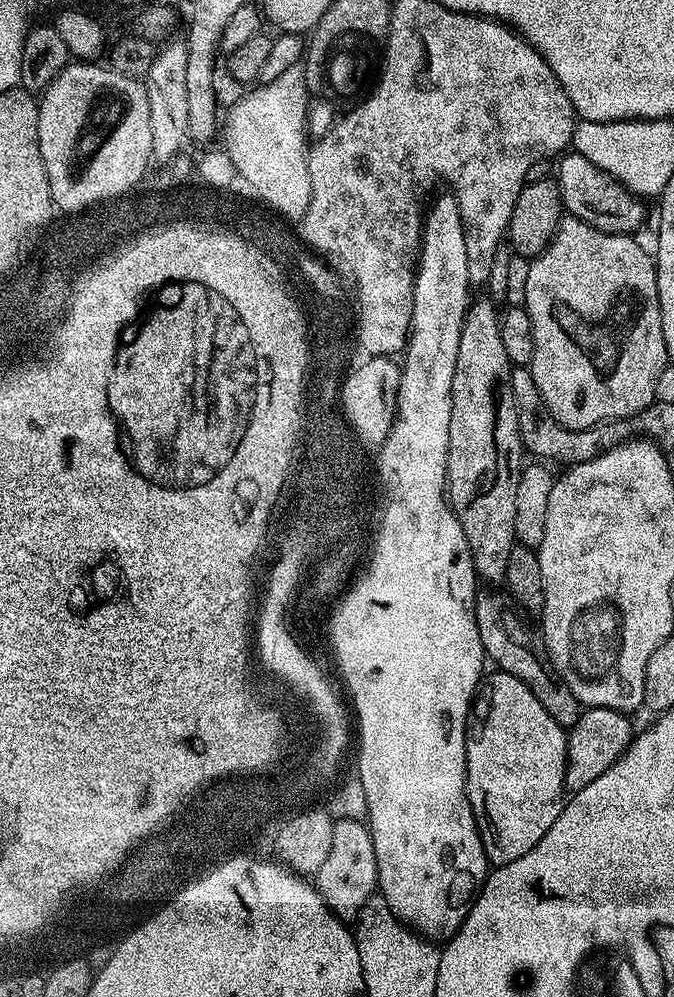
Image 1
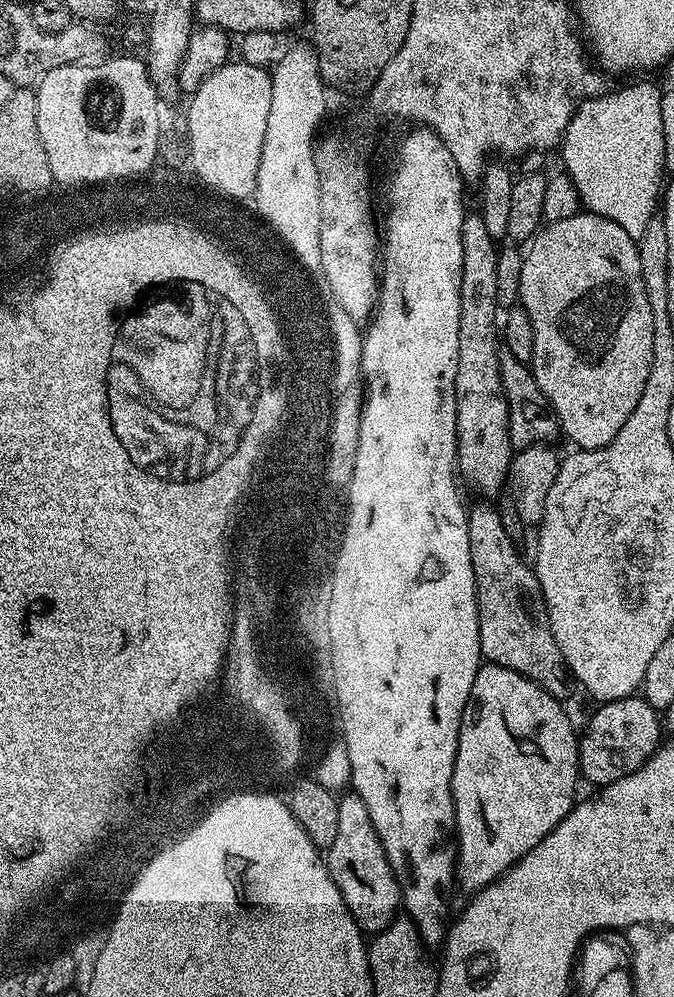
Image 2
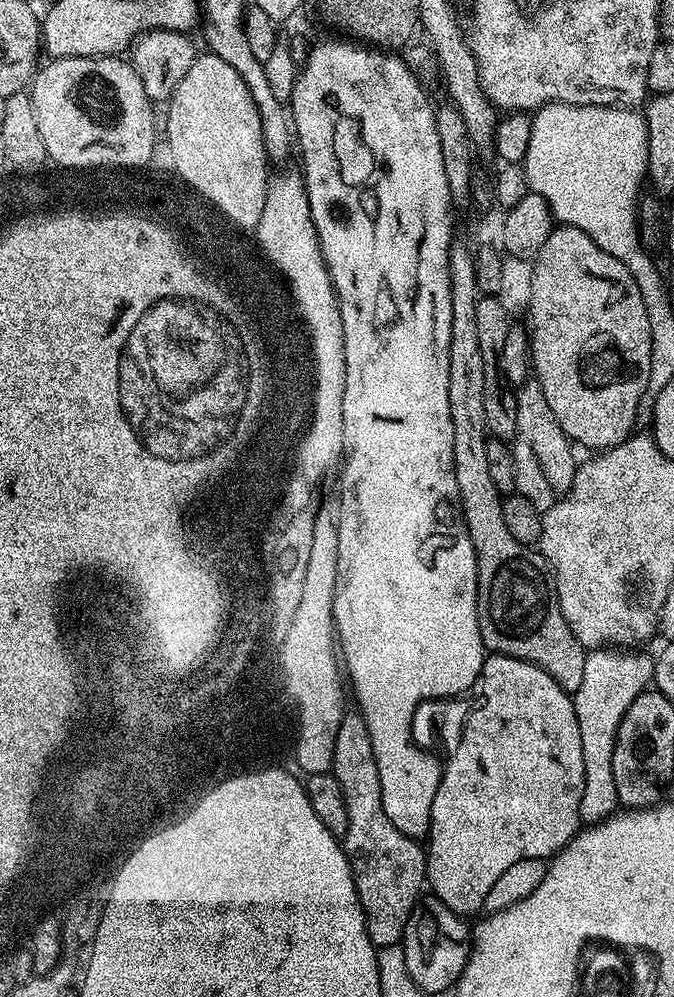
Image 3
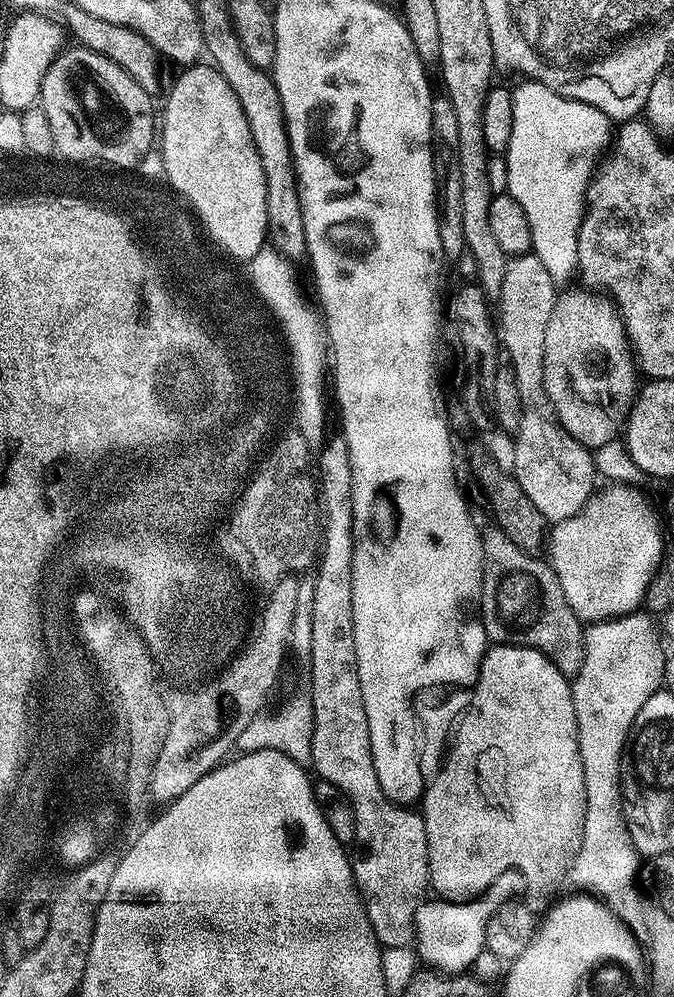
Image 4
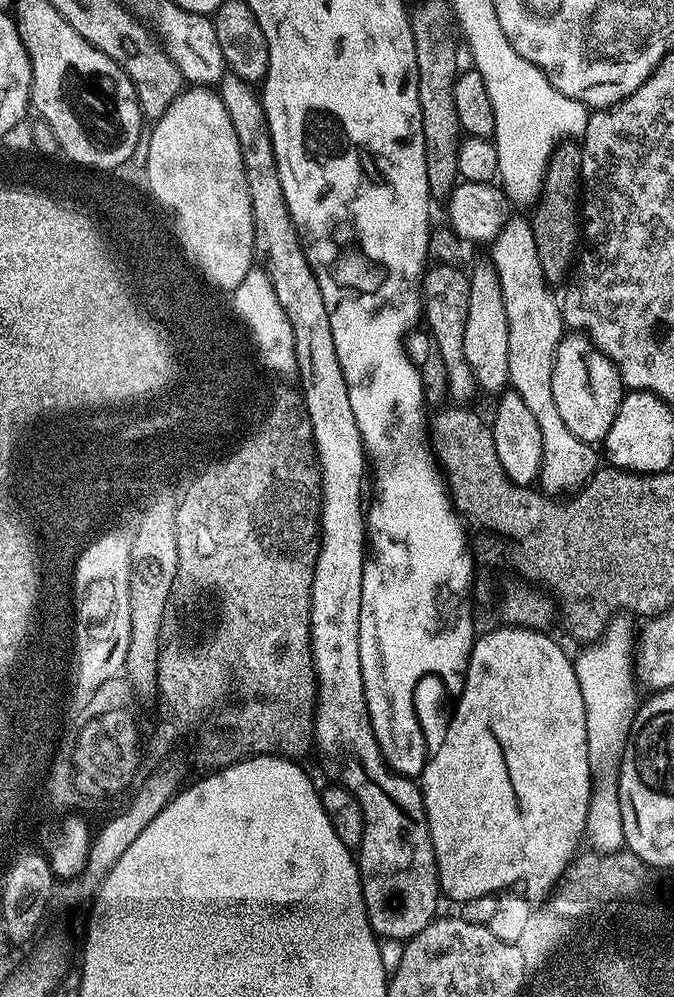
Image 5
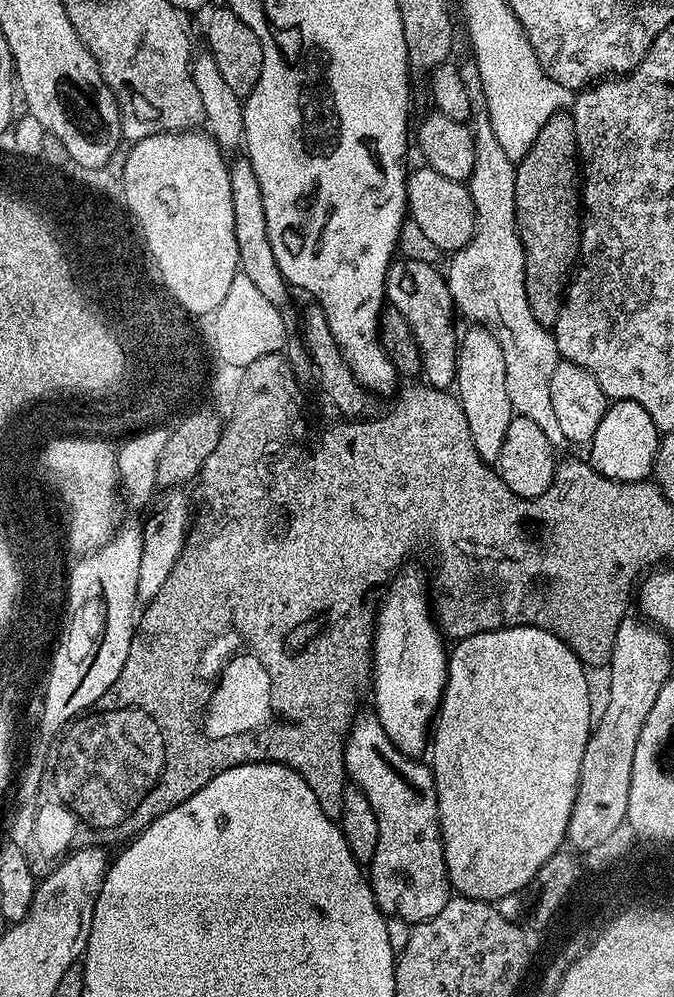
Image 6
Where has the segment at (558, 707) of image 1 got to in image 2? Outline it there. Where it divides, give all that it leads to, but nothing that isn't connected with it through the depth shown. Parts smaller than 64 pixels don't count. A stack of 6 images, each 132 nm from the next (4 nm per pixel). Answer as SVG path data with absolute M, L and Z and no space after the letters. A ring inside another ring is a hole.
M480 502L467 509L468 537L470 538L470 562L476 579L476 609L478 610L478 626L480 627L480 655L487 663L506 666L506 670L514 670L526 678L530 678L542 690L551 696L565 698L574 689L574 681L568 664L562 658L562 650L558 650L558 642L554 642L554 634L550 630L548 611L544 605L544 592L536 577L535 567L520 557L518 544L510 540L502 526L502 518L495 507L488 502Z

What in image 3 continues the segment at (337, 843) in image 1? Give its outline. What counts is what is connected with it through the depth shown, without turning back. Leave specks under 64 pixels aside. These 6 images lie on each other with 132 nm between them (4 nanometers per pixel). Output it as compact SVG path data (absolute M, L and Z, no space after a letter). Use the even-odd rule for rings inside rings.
M352 710L344 715L338 726L338 734L334 738L332 747L332 776L342 786L342 798L346 798L346 818L348 829L342 837L342 847L348 865L354 878L354 886L358 890L360 905L364 911L364 921L368 933L377 949L400 944L404 939L406 922L414 910L416 901L421 899L422 891L426 884L426 852L420 848L413 837L402 834L390 818L386 818L386 810L382 810L382 790L378 778L378 762L374 758L374 746L370 742L370 734L366 730L366 722L359 711Z

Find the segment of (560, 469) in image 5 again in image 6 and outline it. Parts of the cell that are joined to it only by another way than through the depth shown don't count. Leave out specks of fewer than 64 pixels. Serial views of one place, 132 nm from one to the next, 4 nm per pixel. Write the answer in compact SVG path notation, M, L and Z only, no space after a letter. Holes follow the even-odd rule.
M477 115L474 120L476 133L476 158L474 174L467 181L468 191L476 207L476 233L472 241L451 257L446 267L446 279L450 286L452 301L464 316L473 316L479 322L495 332L502 346L502 354L506 354L506 382L510 390L510 402L513 413L530 418L530 422L538 422L542 434L550 438L553 448L560 450L566 441L558 418L554 415L554 405L550 402L550 378L554 378L554 370L562 357L556 349L556 337L545 325L540 324L530 308L526 292L526 266L524 265L524 247L516 229L516 207L514 206L514 186L516 185L516 164L502 150L501 143L494 136L492 124L487 115Z

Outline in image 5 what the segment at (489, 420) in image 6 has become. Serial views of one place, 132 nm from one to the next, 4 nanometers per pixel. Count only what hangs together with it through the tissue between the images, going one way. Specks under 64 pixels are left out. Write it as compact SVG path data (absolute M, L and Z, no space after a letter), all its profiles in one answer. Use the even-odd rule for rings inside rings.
M478 258L471 261L468 281L470 282L470 310L466 314L466 334L462 334L462 348L466 350L466 360L474 370L474 376L481 389L499 393L508 384L510 370L510 322L506 322L506 302L502 298L502 282L498 278L498 270L491 259Z

